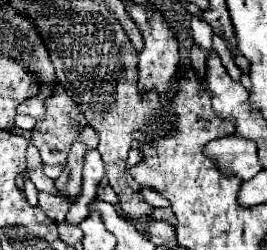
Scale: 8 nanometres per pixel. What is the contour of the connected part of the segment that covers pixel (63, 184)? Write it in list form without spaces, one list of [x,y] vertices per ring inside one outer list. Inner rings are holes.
[[[75,141],[71,145],[67,163],[63,173],[54,181],[57,191],[63,195],[71,197],[71,201],[81,193],[81,169],[83,169],[83,155],[85,155],[85,145],[81,141]]]

